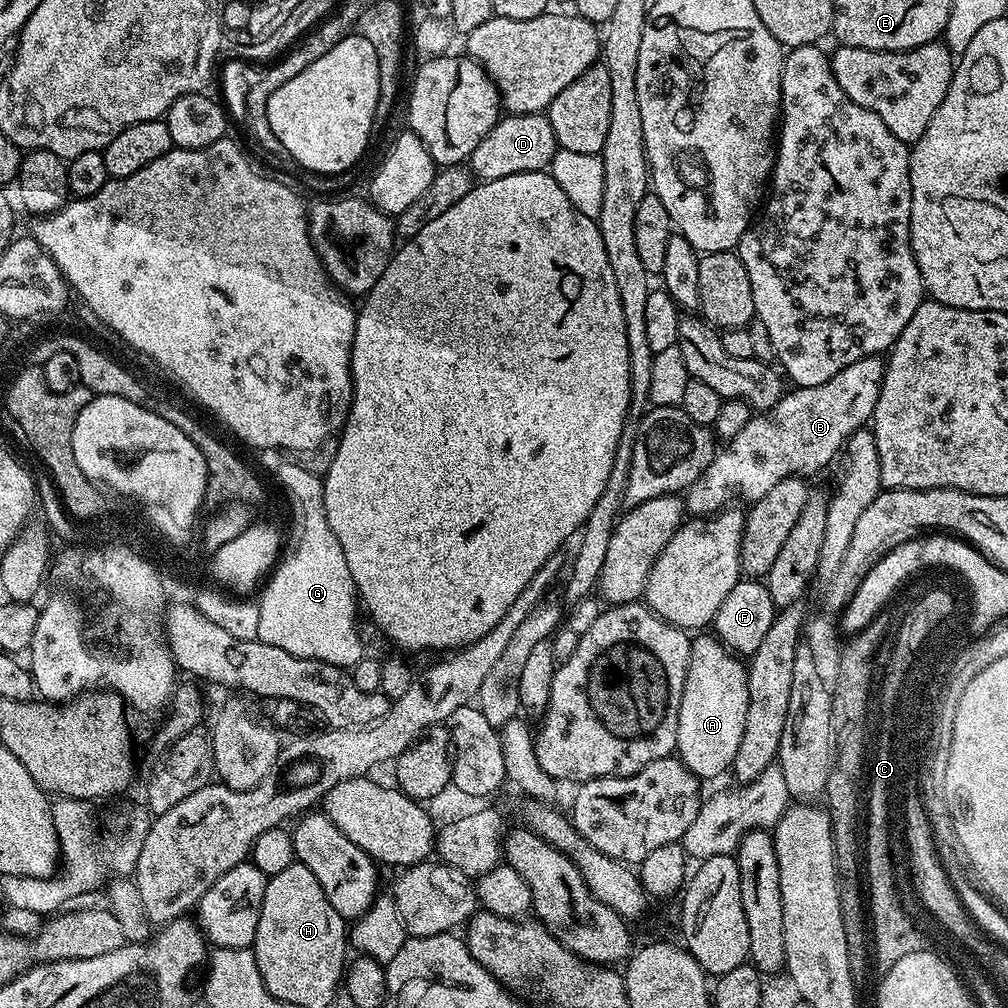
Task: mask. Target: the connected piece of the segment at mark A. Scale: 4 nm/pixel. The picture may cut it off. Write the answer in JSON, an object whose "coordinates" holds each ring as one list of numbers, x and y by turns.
{"coordinates":[[700,634,692,640,688,677,682,690,682,706,678,710,678,738,676,752,683,762,701,781,707,782,715,776,727,773,734,762,734,754,738,754,738,742,742,742,742,734,746,730,746,706,750,702,748,693,748,670,745,661,723,640,715,635]]}

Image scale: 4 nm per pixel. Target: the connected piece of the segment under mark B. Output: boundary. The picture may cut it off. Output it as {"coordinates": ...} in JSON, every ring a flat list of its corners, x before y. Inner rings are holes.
{"coordinates":[[883,355,858,358,858,362,850,362,846,370,838,370,838,374,834,374,830,382,822,382,822,386,793,387,785,391,771,410,753,415,752,420,746,422,742,430,738,430,735,438,727,441,717,451,710,466,706,466,703,474,686,489,687,511,696,518,717,515,737,502,744,502,740,500,751,502,762,498,762,494,770,494,770,489,778,486,778,482,786,478,811,477,811,472,826,467,835,456,837,459,850,437,871,421,872,411,878,402,878,394,882,390,885,363]]}

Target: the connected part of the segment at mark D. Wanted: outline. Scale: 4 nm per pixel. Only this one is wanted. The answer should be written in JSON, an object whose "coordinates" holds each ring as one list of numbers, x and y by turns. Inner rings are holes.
{"coordinates":[[538,112,521,116,504,114,496,121,490,134,486,134,486,138,474,146,470,168,481,181,497,180,523,172,542,172,551,165,557,147,554,126,550,126,547,115]]}

